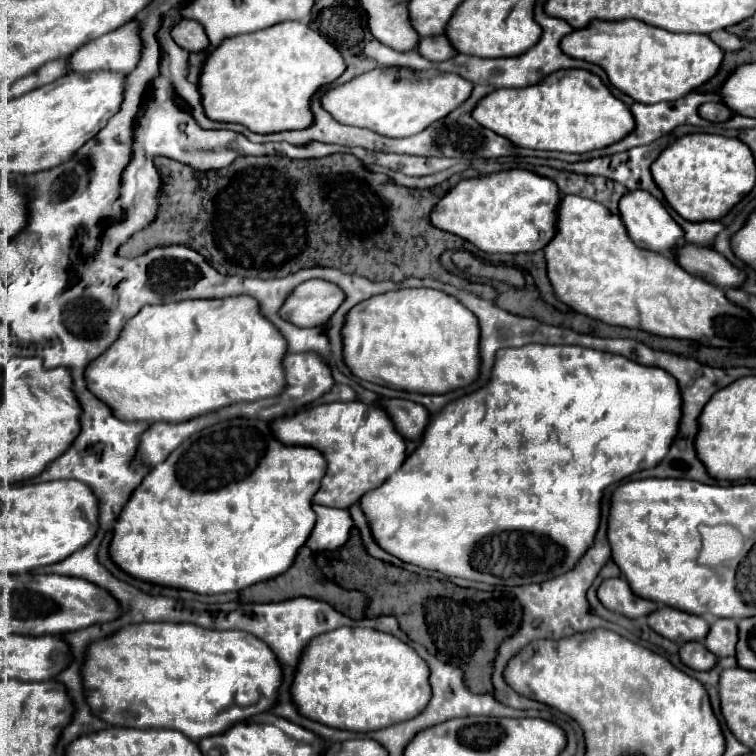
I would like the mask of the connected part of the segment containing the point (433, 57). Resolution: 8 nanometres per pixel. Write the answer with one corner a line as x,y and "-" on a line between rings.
441,34
441,36
427,36
427,38
419,38
417,42
417,52
431,60
431,62
443,62
443,60
449,60
451,56
455,56
457,52
451,48
449,40

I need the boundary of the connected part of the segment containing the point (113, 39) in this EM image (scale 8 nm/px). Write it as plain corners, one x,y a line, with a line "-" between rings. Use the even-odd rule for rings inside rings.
127,22
123,28
117,28
115,32
101,36
99,40
93,40
91,44
85,44
77,52
73,52
67,58
67,70
79,72
79,74
109,70
109,72
117,72
117,74
127,76
135,68
137,62
139,62
139,34
135,32
135,22

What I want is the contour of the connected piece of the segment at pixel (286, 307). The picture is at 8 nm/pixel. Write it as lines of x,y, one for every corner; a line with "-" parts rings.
307,280
293,288
279,308
279,316
301,328
323,326
341,302
343,292
335,284
327,280

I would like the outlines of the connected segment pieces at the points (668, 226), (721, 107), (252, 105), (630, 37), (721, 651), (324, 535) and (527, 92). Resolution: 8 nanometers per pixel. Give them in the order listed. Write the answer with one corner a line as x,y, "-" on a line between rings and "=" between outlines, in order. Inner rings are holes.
645,190
625,192
623,198
619,200
619,214
627,228
627,234
631,236
631,240
635,240
635,244
639,244
639,248
651,248
655,252
671,252
683,240
681,226
671,218
667,208
=
705,102
699,108
699,116
709,120
709,122
725,122
733,116
733,112
725,104
715,104
715,102
=
281,22
251,34
239,34
225,38
211,54
207,54
199,74
199,94
203,100
205,116
217,122
237,122
251,132
269,134
295,128
307,128
313,124
309,100
323,84
331,84
345,70
343,56
317,32
301,22
=
595,20
587,28
569,32
559,46
571,58
601,66
615,88
641,104
689,94
707,82
723,60
723,50
705,34
675,34
641,20
=
717,618
705,636
705,644
717,658
733,656
737,644
737,622
733,618
=
313,504
313,512
317,514
317,520
305,546
311,550
335,550
347,542
349,530
353,526
347,510
=
559,70
527,88
493,90
477,102
471,116
515,146
575,154
613,144
635,124
629,108
609,92
599,76
587,70

